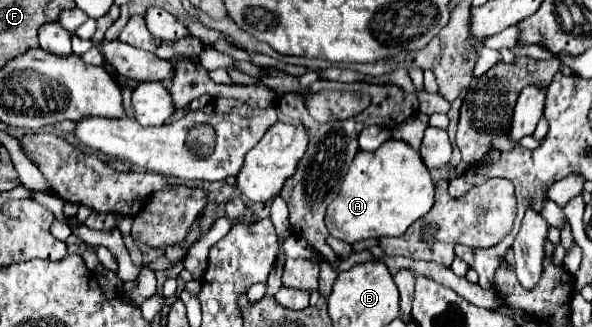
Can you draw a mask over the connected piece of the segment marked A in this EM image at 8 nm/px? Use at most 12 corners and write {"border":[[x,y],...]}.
{"border":[[389,139],[355,155],[327,209],[347,243],[403,235],[431,211],[421,153]]}

